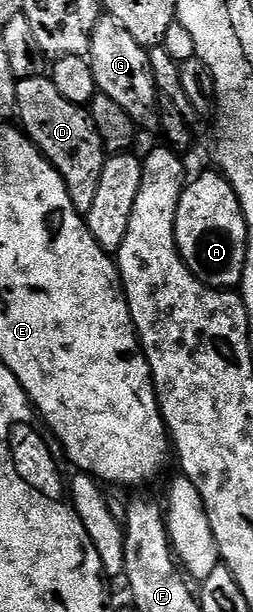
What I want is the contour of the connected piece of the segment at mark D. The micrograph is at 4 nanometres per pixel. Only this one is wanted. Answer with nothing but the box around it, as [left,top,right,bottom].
[16,77,107,217]

